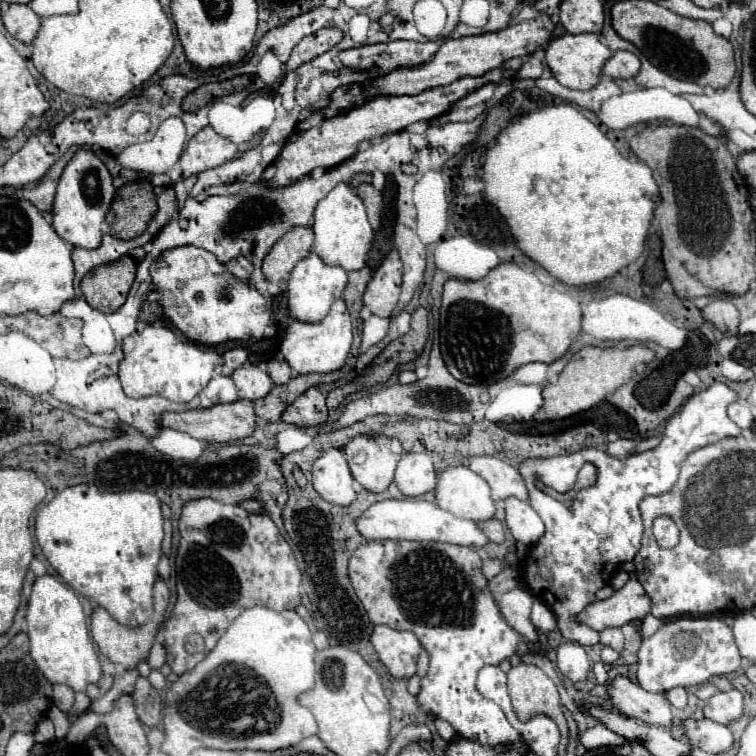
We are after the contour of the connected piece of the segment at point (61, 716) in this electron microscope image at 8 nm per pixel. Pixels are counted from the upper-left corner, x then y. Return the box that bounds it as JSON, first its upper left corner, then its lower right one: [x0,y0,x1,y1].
[48,706,70,740]

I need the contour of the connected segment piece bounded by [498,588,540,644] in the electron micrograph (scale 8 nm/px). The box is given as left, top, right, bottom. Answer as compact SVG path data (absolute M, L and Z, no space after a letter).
M514 588L506 594L502 594L498 598L498 606L504 614L504 618L508 620L508 624L520 632L528 642L536 644L538 638L538 630L534 628L532 620L530 620L530 608L532 608L532 598L526 590L522 588Z

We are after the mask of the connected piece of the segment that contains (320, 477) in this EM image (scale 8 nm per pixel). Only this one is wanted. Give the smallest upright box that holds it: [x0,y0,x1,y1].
[312,450,356,506]

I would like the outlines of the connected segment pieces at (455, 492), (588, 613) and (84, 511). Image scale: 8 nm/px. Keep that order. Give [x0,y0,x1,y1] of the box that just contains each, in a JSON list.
[[436,466,496,520],[576,578,650,632],[34,484,164,628]]

